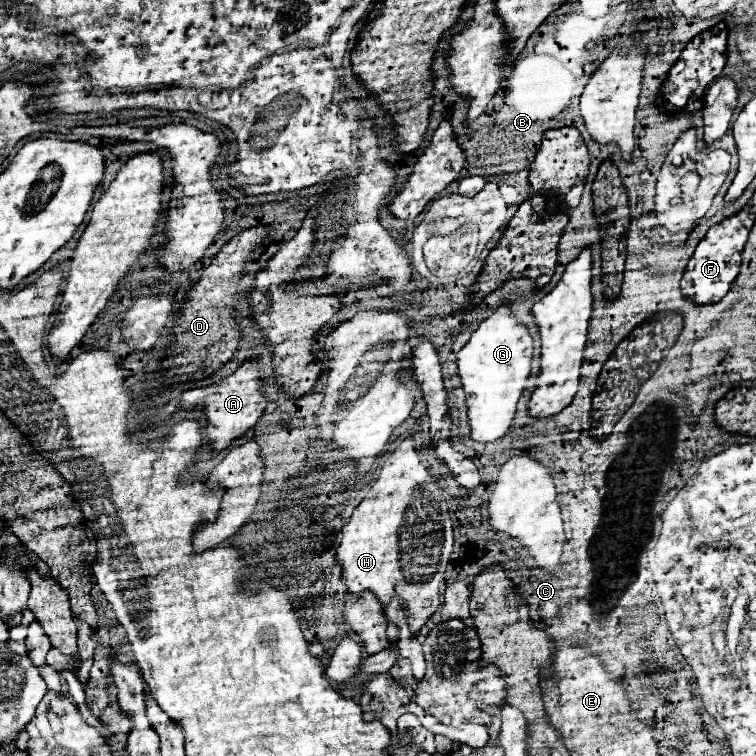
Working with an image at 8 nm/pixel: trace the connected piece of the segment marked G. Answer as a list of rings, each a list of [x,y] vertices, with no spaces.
[[[510,303],[498,307],[472,333],[470,341],[458,351],[456,365],[466,395],[470,437],[474,441],[496,441],[504,437],[516,415],[516,403],[530,377],[532,337],[510,313]]]

